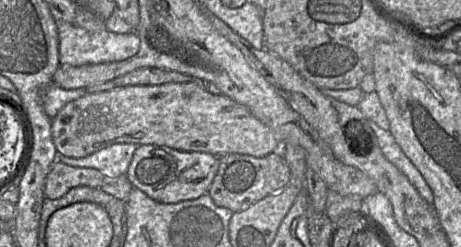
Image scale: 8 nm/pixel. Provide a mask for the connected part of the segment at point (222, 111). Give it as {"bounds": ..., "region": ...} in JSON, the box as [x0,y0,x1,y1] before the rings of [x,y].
{"bounds":[52,82,281,158],"region":[[[194,82],[125,86],[78,98],[67,103],[52,119],[52,137],[57,152],[72,158],[82,158],[117,143],[154,144],[214,156],[237,153],[254,157],[278,151],[281,145],[274,133],[247,107],[227,95],[212,94]]]}

